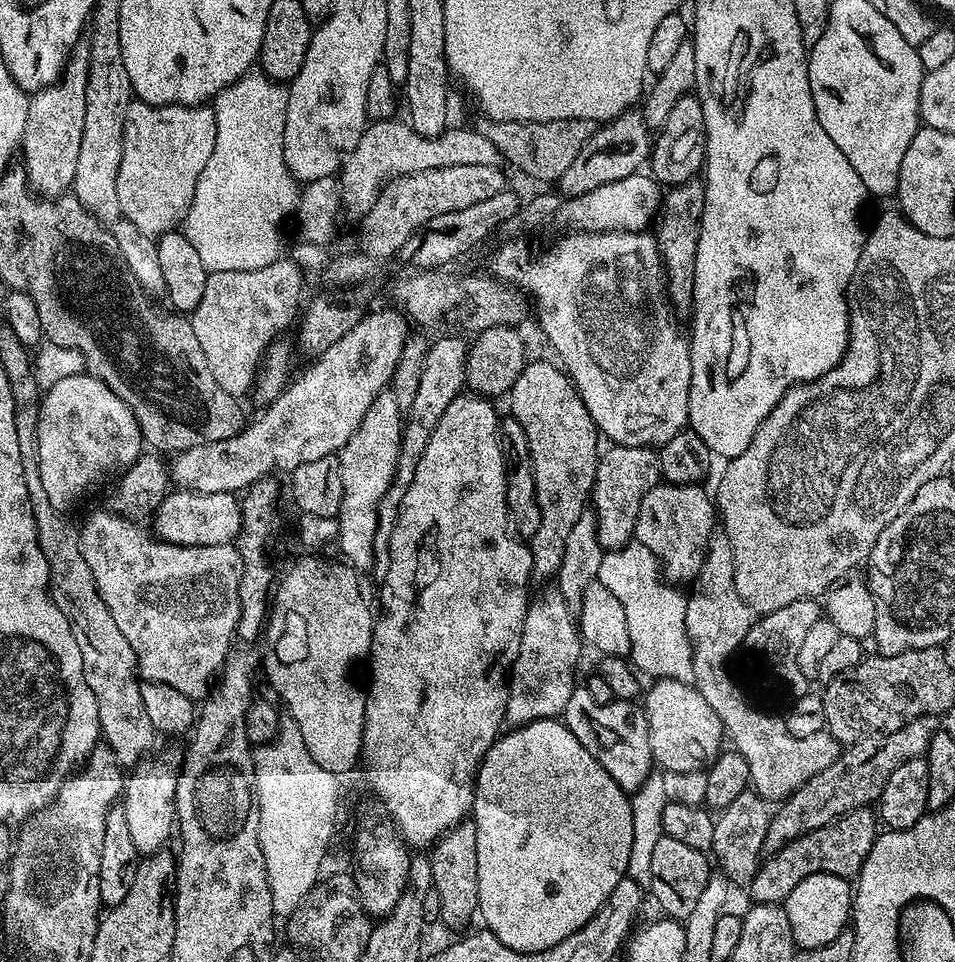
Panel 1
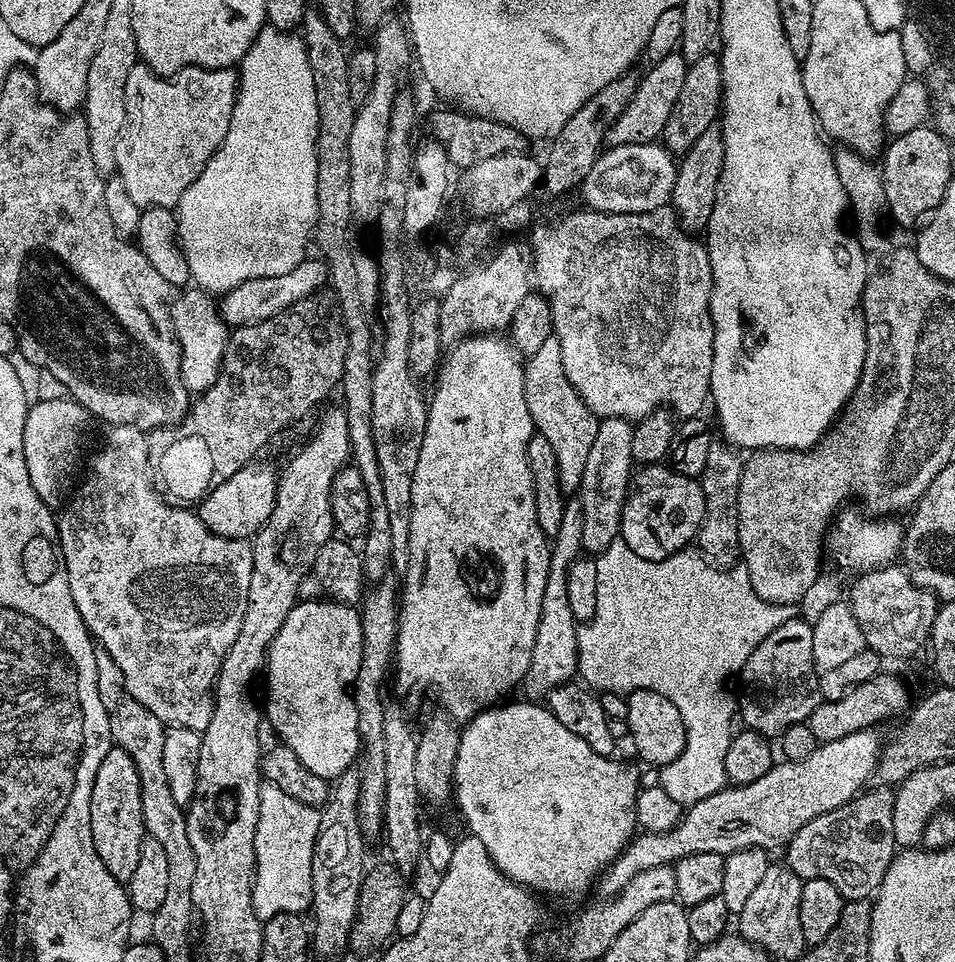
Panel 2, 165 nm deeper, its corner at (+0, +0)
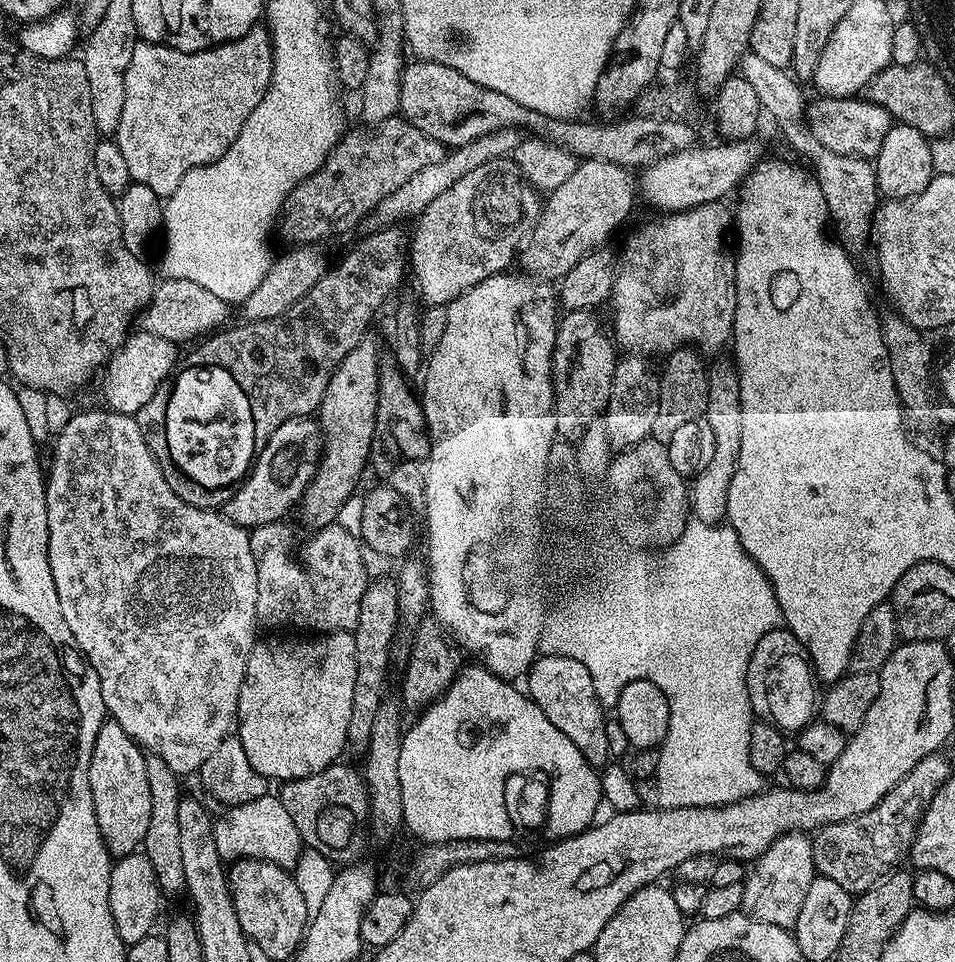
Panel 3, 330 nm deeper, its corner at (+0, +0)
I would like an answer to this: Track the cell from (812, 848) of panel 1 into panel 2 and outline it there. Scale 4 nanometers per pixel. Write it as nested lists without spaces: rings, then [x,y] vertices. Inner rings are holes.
[[[872,786],[850,802],[838,806],[838,810],[818,814],[818,818],[806,822],[806,826],[802,826],[786,846],[786,865],[802,881],[830,882],[830,886],[840,891],[845,900],[867,900],[879,889],[897,851],[898,845],[894,842],[894,791],[888,786]]]

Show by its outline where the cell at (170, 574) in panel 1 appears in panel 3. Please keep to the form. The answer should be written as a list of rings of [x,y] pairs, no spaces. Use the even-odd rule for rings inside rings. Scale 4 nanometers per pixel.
[[[103,410],[104,412],[80,412],[77,411],[66,422],[66,426],[55,437],[56,445],[52,448],[52,465],[46,468],[46,522],[48,523],[48,561],[50,562],[50,574],[54,574],[54,590],[58,590],[58,606],[62,606],[62,618],[66,618],[66,626],[70,626],[70,634],[74,634],[76,646],[84,653],[85,660],[88,661],[93,670],[98,674],[100,685],[102,686],[102,702],[104,703],[107,715],[130,734],[130,738],[135,740],[141,748],[147,750],[153,756],[160,756],[170,770],[174,770],[176,775],[187,778],[188,775],[199,773],[200,767],[218,750],[218,746],[233,731],[236,724],[236,711],[238,710],[238,694],[242,690],[242,682],[246,674],[246,662],[250,658],[250,650],[256,645],[258,639],[258,621],[256,619],[256,607],[258,606],[258,566],[254,562],[254,550],[250,550],[249,529],[240,528],[233,520],[221,514],[219,511],[211,512],[208,508],[199,508],[196,504],[187,504],[182,497],[176,496],[174,489],[168,485],[168,480],[164,477],[164,472],[160,469],[160,464],[156,461],[156,456],[152,453],[150,445],[144,441],[145,429],[141,428],[131,416],[124,416],[121,412]]]

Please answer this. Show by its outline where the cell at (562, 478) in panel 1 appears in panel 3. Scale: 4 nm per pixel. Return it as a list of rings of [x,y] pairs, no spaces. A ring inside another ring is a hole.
[[[592,310],[565,311],[556,325],[552,355],[552,391],[556,393],[554,422],[557,437],[569,442],[580,440],[590,425],[601,419],[610,398],[618,348],[605,325],[603,328],[596,321],[596,315]]]

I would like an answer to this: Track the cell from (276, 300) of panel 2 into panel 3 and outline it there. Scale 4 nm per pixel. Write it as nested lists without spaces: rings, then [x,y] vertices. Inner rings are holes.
[[[164,278],[157,283],[150,302],[143,309],[144,324],[142,324],[142,328],[151,336],[166,338],[173,342],[192,339],[195,341],[205,334],[215,333],[221,326],[227,325],[229,323],[228,311],[230,311],[230,305],[227,301],[210,294],[210,290],[205,290],[194,282]]]

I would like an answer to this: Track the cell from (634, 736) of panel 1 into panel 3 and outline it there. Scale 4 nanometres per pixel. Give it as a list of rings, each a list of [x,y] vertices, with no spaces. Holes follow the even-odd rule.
[[[541,655],[528,669],[527,680],[527,695],[540,707],[542,714],[546,714],[546,718],[554,722],[554,726],[558,726],[558,730],[562,730],[562,734],[566,734],[566,738],[578,746],[578,750],[582,750],[586,762],[590,762],[597,770],[603,769],[610,760],[604,725],[605,705],[594,690],[590,670],[586,670],[586,666],[582,666],[582,662],[575,658]]]

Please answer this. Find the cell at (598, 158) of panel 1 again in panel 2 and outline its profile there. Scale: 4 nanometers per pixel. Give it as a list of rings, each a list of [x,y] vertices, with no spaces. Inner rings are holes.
[[[672,52],[666,58],[655,61],[652,69],[643,77],[639,77],[634,98],[618,114],[616,121],[608,128],[606,137],[609,145],[617,144],[651,144],[659,141],[664,135],[666,122],[670,122],[670,110],[674,110],[674,102],[678,102],[678,93],[682,90],[682,82],[686,82],[686,70],[689,61]]]

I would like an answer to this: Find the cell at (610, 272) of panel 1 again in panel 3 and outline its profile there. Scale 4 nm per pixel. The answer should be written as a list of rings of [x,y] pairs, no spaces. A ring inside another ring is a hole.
[[[710,201],[706,202],[704,205],[696,205],[692,209],[686,209],[683,212],[673,212],[671,214],[663,215],[662,220],[656,220],[653,224],[648,224],[645,228],[640,228],[636,233],[633,234],[632,237],[629,238],[628,241],[624,244],[624,253],[621,256],[618,256],[618,263],[615,265],[616,277],[612,280],[612,294],[610,297],[610,305],[612,304],[612,328],[610,324],[610,332],[614,337],[615,343],[619,345],[621,349],[625,353],[628,354],[639,354],[645,358],[653,358],[652,356],[660,356],[663,357],[665,354],[669,352],[675,352],[677,348],[681,346],[695,346],[701,353],[709,354],[708,352],[716,352],[720,347],[727,345],[729,341],[732,339],[732,323],[734,322],[734,310],[736,309],[736,262],[733,256],[733,253],[730,251],[729,245],[728,248],[724,245],[724,235],[729,235],[730,229],[734,224],[734,212],[731,207],[727,208],[727,203],[721,201]]]

